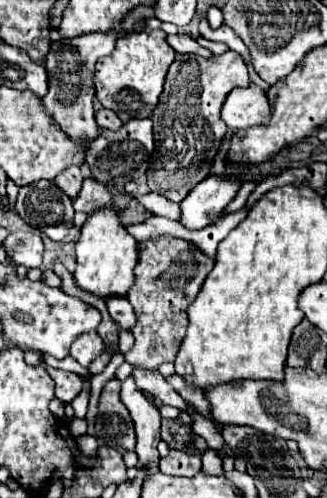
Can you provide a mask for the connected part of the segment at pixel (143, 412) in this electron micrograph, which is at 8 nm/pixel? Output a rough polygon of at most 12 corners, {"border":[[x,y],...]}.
{"border":[[122,382],[120,400],[136,428],[138,464],[156,474],[160,412],[136,388]]}

